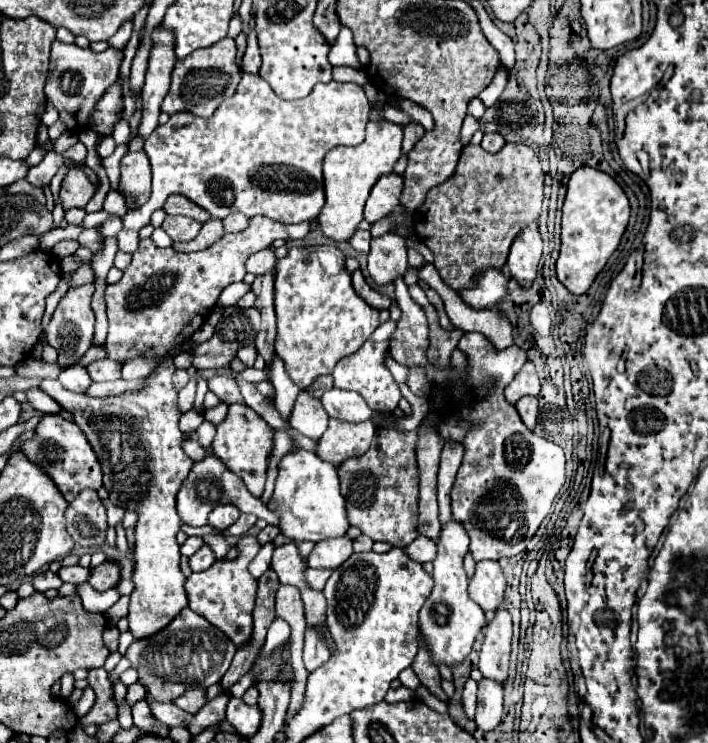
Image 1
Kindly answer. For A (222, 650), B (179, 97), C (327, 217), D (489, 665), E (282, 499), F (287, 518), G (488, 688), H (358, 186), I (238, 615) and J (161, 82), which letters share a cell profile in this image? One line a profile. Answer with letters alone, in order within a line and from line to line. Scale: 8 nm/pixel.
A
B
C H
D
E F
G
I
J

